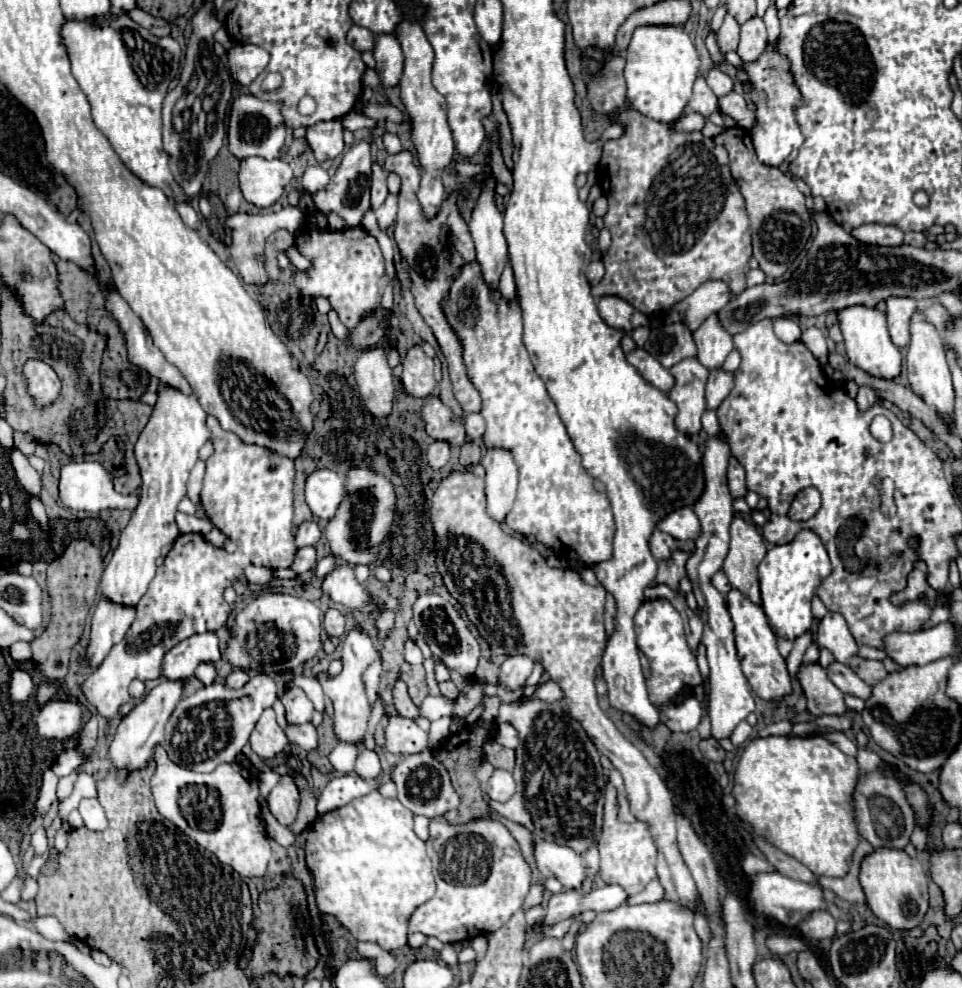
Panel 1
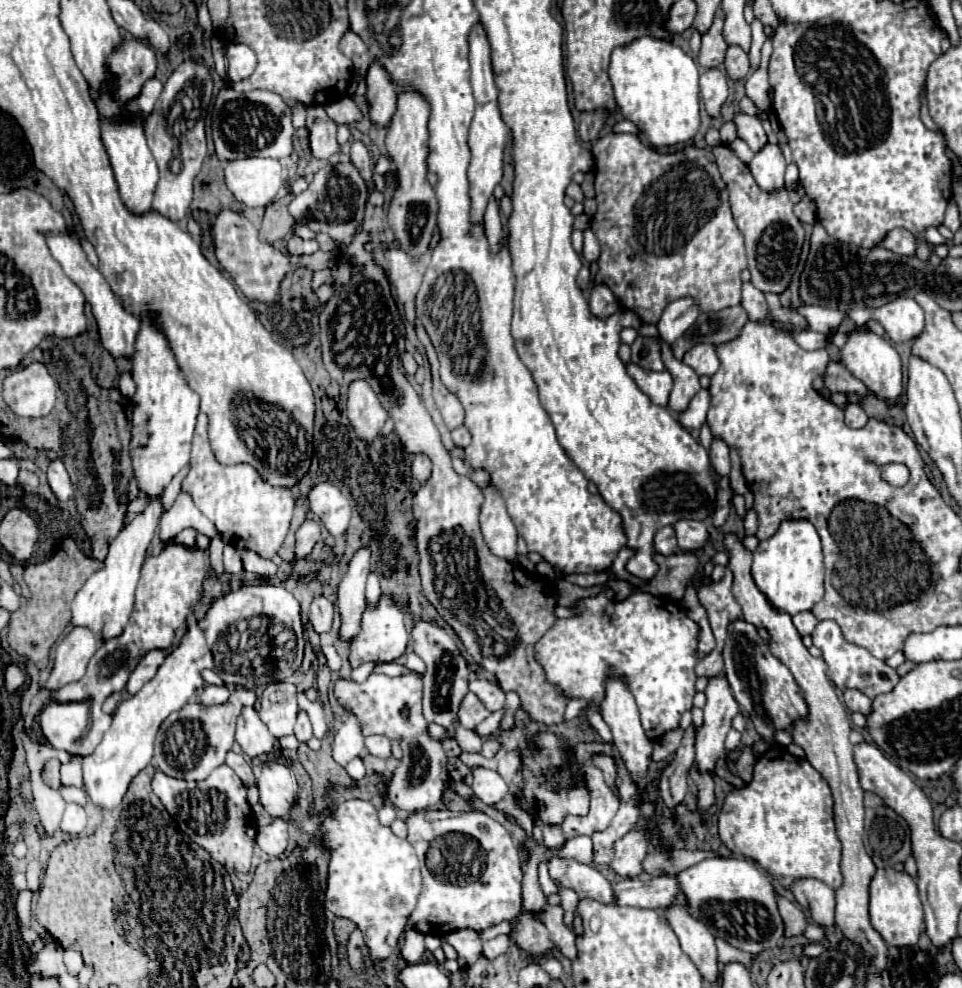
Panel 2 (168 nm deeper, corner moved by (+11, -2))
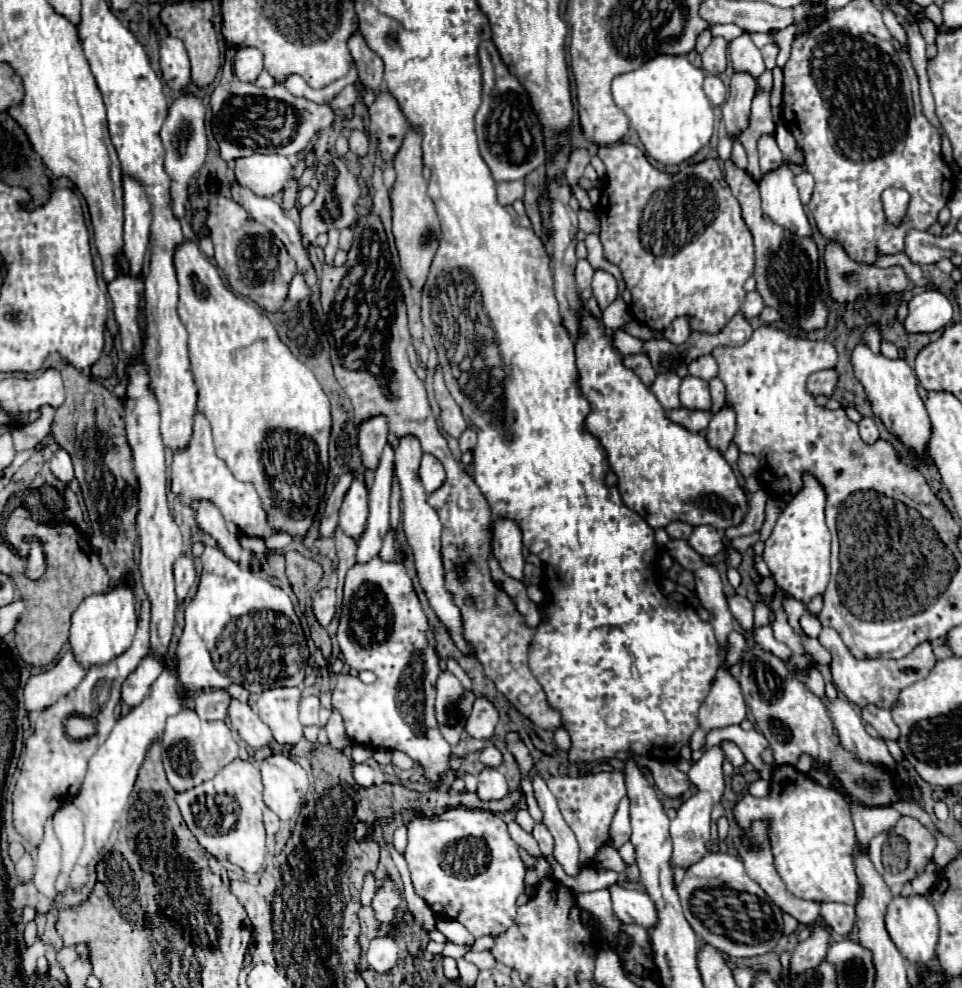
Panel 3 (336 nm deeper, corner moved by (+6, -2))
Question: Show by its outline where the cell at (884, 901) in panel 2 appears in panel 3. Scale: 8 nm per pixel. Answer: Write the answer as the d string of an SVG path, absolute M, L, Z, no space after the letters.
M896 896L886 908L886 930L896 948L910 962L928 962L936 954L938 944L938 918L936 910L926 896Z

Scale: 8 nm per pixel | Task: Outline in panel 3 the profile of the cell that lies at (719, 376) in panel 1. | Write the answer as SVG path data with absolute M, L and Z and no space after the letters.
M678 408L678 410L668 410L666 416L674 422L684 426L690 432L702 432L708 422L710 422L710 414L708 412L700 412L700 410L686 410L686 408Z

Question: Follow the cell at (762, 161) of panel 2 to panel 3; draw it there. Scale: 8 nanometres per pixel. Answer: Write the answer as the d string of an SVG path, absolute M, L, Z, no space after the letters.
M786 164L764 174L760 182L760 194L762 194L762 210L774 224L798 236L812 236L804 204L798 198L794 174Z

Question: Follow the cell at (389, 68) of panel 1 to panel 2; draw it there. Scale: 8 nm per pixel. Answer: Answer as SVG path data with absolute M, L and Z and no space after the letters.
M373 60L367 70L367 100L369 100L369 114L377 126L387 126L391 116L395 114L397 104L397 86L389 72Z

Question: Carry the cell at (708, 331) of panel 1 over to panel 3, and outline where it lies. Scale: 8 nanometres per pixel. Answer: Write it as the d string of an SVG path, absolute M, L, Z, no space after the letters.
M706 354L702 358L696 358L690 366L688 366L688 374L694 378L702 378L702 380L712 380L718 374L718 364L716 360Z

